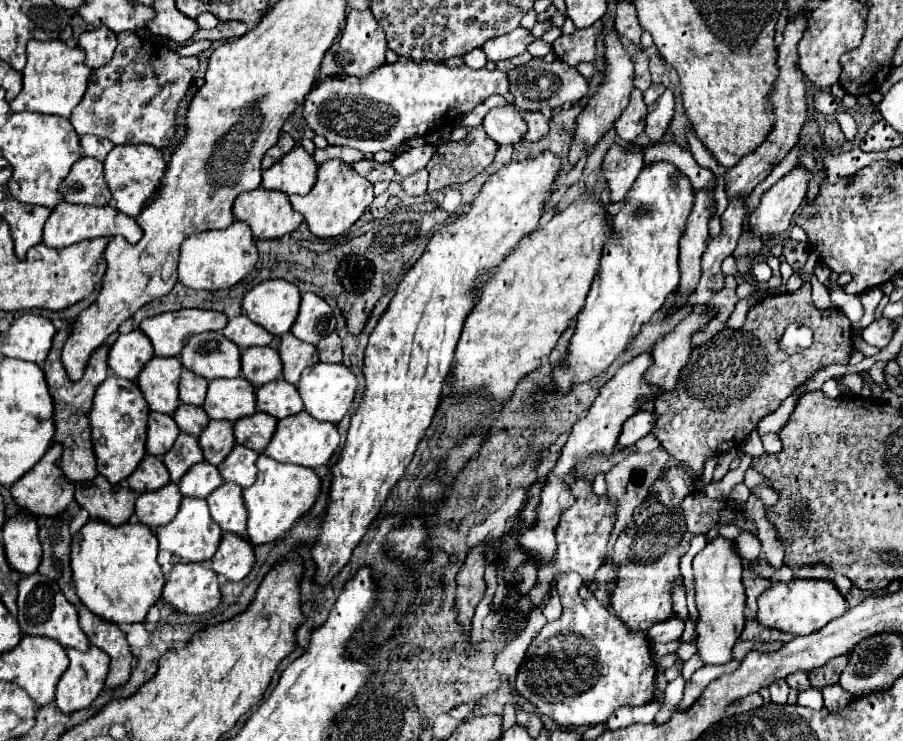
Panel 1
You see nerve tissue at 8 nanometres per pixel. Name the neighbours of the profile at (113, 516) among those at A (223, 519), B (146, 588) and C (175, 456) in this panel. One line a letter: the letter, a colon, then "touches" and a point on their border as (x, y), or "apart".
A: apart
B: touches (108, 522)
C: apart

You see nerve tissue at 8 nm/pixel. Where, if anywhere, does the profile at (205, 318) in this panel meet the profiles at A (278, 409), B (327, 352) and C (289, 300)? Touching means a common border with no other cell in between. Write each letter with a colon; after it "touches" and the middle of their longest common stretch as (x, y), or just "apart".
A: apart
B: apart
C: apart

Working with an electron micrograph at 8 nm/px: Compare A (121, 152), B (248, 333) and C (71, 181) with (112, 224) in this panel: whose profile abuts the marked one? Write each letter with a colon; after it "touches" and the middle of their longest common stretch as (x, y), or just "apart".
A: touches (121, 211)
B: apart
C: touches (86, 204)

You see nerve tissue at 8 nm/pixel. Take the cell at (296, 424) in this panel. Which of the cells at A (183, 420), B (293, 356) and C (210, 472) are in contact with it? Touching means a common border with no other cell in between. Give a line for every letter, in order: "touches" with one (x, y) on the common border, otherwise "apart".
A: apart
B: apart
C: apart

